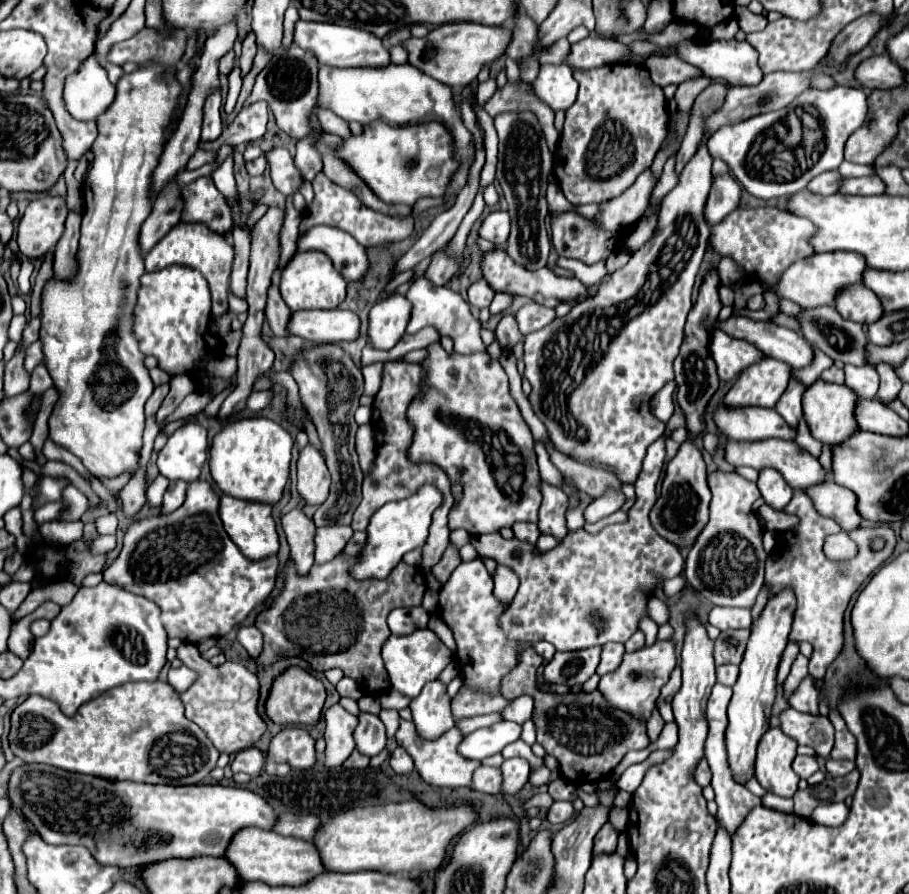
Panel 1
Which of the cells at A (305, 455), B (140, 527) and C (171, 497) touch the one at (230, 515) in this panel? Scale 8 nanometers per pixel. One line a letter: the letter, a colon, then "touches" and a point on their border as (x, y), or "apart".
A: apart
B: touches (233, 541)
C: apart

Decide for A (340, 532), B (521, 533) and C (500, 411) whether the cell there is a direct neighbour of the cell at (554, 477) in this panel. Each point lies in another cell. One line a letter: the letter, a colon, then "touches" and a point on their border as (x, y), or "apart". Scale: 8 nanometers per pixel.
A: apart
B: apart
C: touches (536, 461)

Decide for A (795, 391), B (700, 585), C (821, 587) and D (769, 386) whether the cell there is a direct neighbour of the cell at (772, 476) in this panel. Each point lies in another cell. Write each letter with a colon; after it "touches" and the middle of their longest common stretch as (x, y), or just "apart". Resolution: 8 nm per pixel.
A: apart
B: touches (758, 489)
C: touches (789, 501)
D: apart

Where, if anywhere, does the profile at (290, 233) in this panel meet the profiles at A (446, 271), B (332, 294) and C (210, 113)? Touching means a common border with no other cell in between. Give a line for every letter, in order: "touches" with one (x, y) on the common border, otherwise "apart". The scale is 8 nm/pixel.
A: apart
B: touches (289, 261)
C: apart

